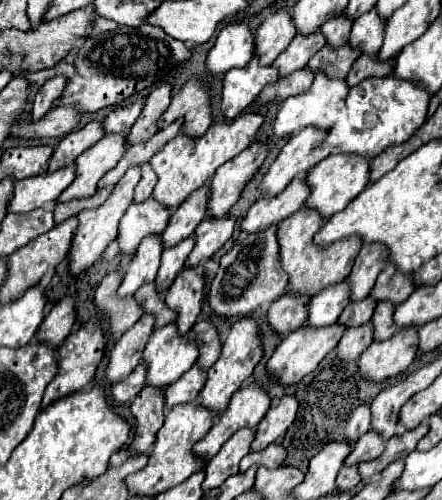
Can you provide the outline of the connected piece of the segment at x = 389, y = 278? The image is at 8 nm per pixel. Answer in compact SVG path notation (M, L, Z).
M385 266L385 270L379 274L373 290L371 290L371 298L375 302L391 302L393 306L399 306L401 302L407 300L407 296L415 290L413 282L409 282L409 278L401 278L401 274L397 274L393 270L393 266Z

